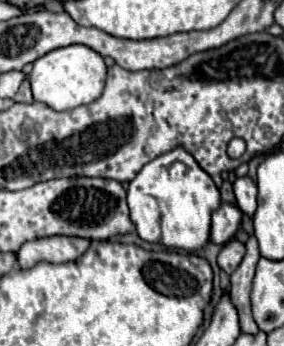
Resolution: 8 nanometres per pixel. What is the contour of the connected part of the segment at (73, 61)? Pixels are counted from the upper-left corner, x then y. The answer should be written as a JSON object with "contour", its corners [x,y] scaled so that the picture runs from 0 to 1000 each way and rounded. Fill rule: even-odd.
{"contour":[[[246,127],[225,139],[176,145],[120,179],[120,197],[99,220],[113,243],[120,289],[169,301],[190,318],[246,318],[296,301],[317,301],[359,277],[373,237],[373,185],[366,168],[310,133]]]}

